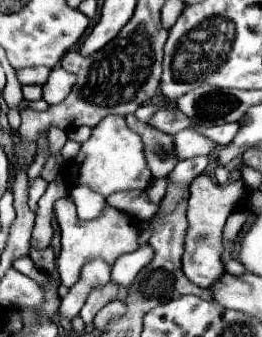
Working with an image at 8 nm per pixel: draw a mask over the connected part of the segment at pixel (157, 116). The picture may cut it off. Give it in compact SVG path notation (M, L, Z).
M160 108L152 114L148 124L154 130L166 132L166 134L178 134L180 130L190 126L190 120L186 120L186 116L182 116L182 112L178 112L178 108Z

